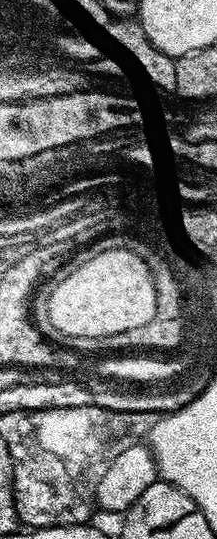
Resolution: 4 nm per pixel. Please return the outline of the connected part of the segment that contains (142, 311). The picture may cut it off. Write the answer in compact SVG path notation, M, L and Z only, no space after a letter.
M109 249L84 262L75 271L68 271L64 281L55 282L46 303L46 315L50 323L64 337L112 337L148 325L156 318L156 289L150 276L150 266L138 251L128 249Z

